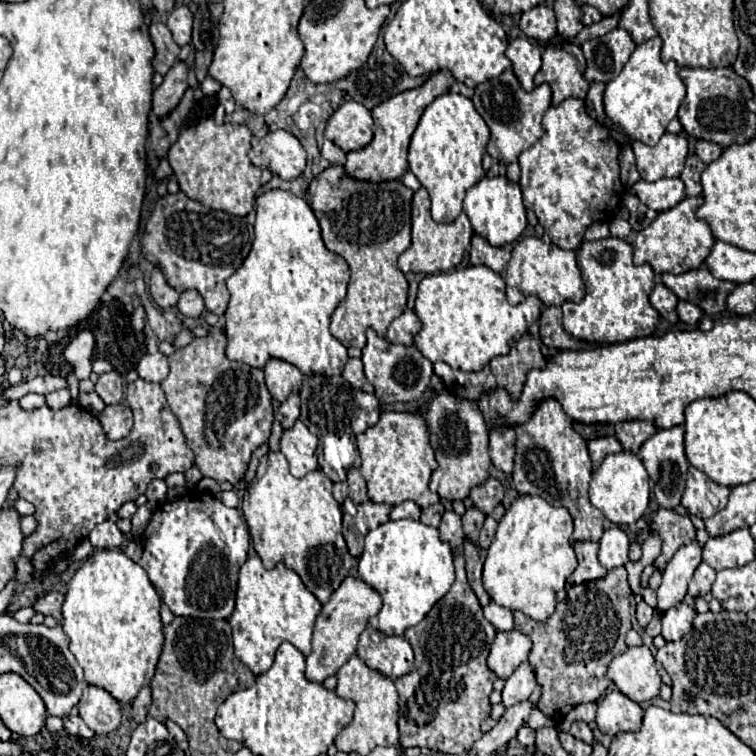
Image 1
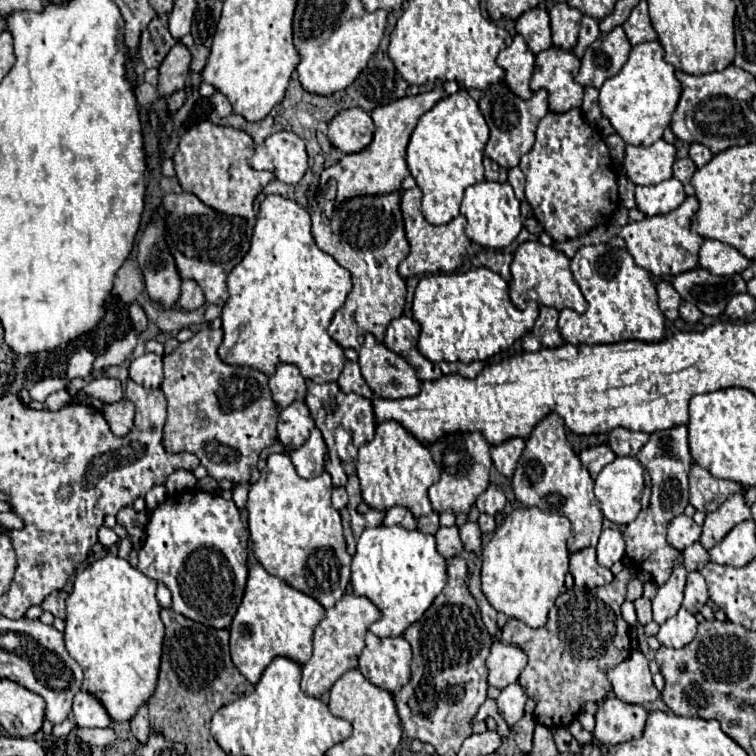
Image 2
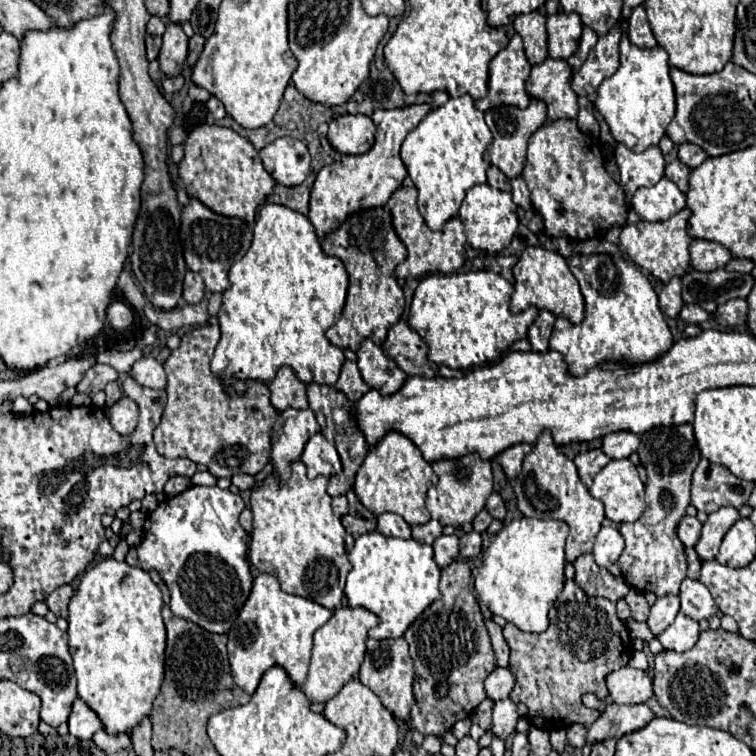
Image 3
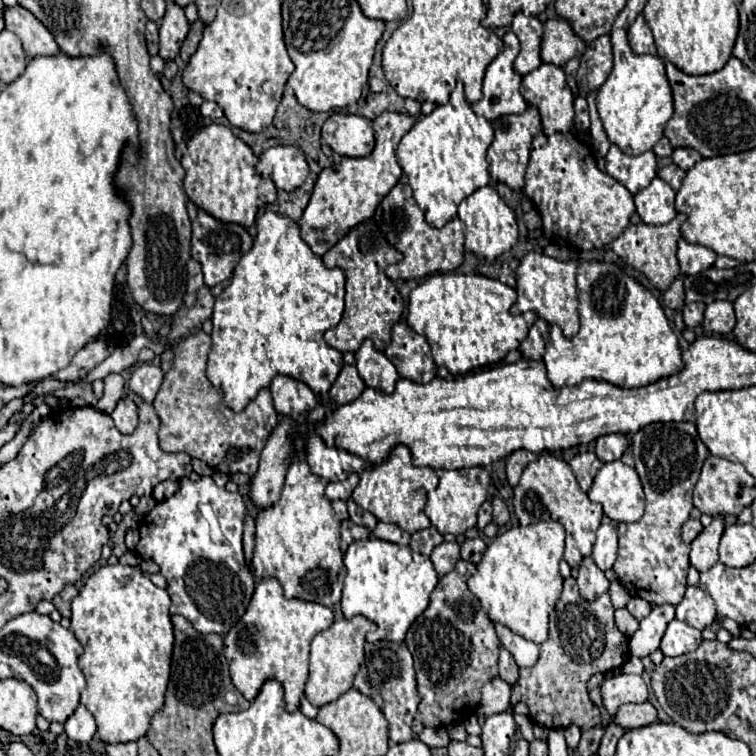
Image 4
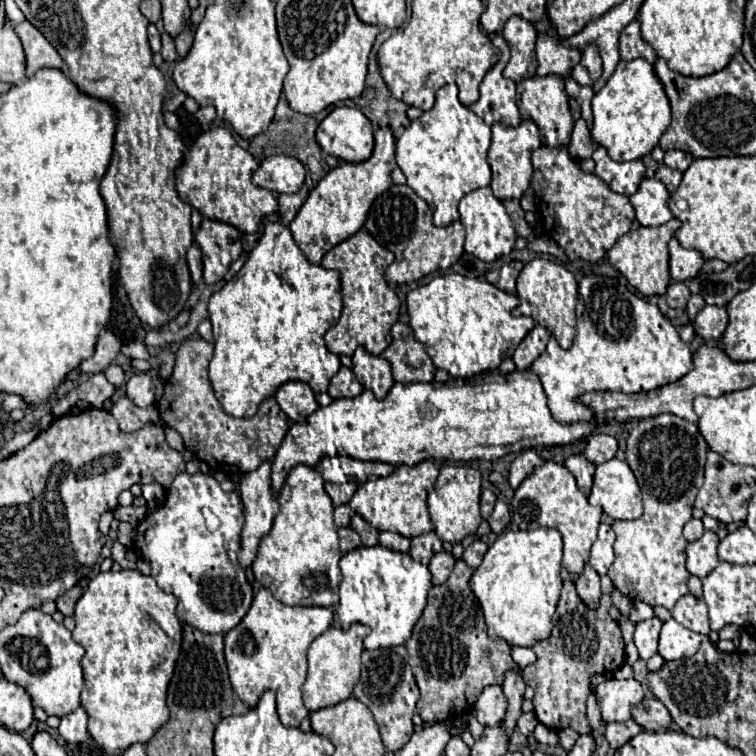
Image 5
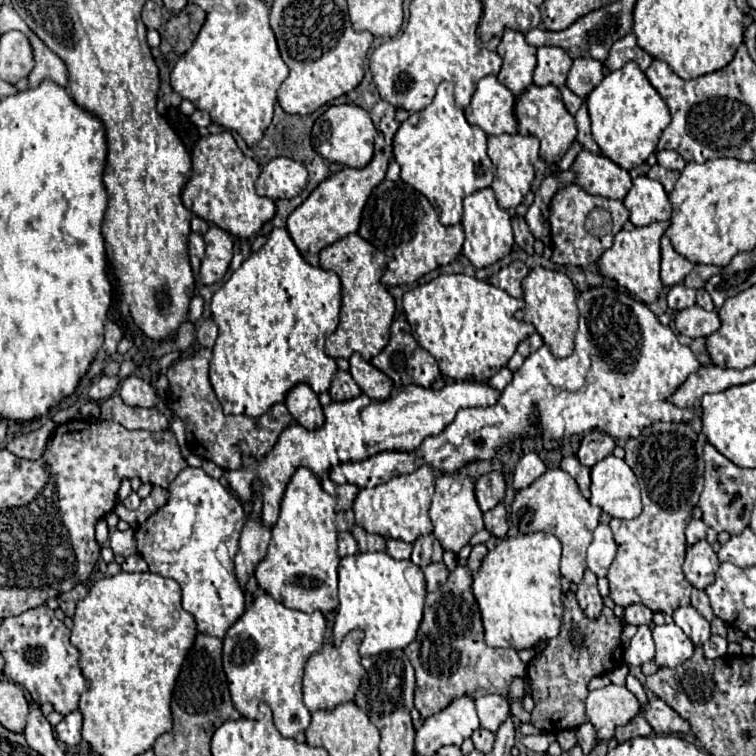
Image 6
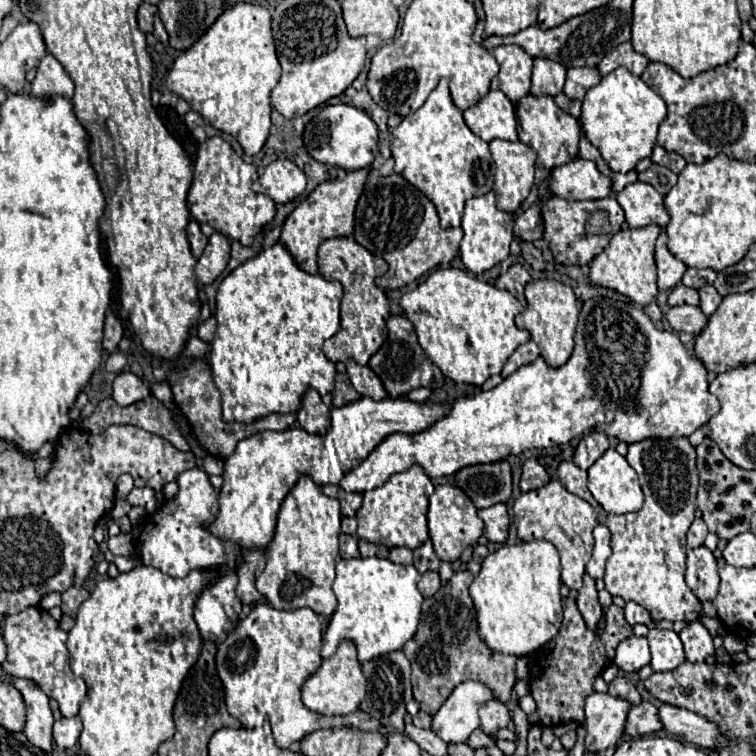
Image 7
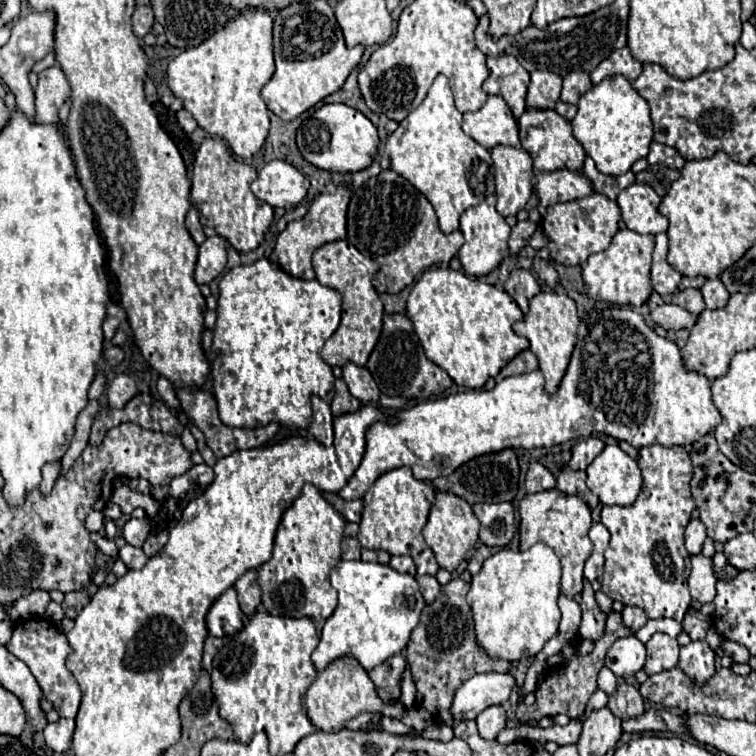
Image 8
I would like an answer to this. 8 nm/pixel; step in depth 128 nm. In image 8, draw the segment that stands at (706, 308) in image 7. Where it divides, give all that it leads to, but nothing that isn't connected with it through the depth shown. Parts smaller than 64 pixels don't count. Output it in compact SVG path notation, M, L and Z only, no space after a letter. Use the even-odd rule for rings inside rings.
M706 280L706 284L702 286L702 296L706 302L706 308L716 310L716 308L724 308L724 304L730 298L730 292L724 288L722 280Z

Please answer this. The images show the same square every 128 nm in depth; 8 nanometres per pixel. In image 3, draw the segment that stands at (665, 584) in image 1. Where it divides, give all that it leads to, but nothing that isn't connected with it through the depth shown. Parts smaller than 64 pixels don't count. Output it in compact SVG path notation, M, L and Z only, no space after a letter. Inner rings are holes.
M664 596L664 598L658 598L656 604L650 608L650 616L646 620L648 628L652 630L654 636L662 634L676 618L680 610L680 598L678 596Z

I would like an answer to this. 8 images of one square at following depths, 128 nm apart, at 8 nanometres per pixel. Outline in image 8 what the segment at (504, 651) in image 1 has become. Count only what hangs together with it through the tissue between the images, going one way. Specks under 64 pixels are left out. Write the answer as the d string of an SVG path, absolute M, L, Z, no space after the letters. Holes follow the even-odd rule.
M488 706L476 718L478 732L486 740L494 740L506 728L506 710L504 706Z

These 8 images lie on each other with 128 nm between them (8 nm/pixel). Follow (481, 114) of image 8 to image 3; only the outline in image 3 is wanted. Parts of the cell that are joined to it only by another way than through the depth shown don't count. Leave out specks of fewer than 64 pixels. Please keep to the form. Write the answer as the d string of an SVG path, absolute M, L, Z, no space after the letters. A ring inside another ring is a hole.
M514 34L508 46L492 58L488 74L488 94L482 100L476 100L474 106L482 112L498 106L526 108L530 104L530 96L524 90L528 76L530 64L524 54L522 38Z

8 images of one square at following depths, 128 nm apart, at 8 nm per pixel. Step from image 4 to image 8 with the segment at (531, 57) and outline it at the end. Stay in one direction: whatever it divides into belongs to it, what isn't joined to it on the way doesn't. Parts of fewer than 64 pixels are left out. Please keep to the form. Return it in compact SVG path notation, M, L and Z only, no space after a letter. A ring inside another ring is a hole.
M508 54L488 58L486 66L490 70L490 76L484 80L482 90L486 94L500 94L510 106L514 118L520 118L526 110L524 100L530 74L520 66L520 62L514 56Z

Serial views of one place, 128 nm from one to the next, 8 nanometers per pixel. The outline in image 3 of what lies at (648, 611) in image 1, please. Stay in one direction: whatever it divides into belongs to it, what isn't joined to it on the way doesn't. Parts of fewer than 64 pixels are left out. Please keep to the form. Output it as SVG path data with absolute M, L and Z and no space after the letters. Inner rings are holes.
M630 588L630 592L626 594L626 602L628 602L628 606L630 606L632 618L638 620L638 622L646 622L650 606L648 606L644 594L640 594L640 592L636 592L634 588Z

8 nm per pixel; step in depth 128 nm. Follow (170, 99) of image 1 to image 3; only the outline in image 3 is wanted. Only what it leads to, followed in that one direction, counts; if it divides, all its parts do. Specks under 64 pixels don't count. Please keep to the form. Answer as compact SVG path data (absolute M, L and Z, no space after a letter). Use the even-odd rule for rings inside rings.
M168 22L164 38L162 38L162 48L158 54L160 70L166 76L176 76L182 72L182 64L188 54L188 36L184 34L180 24Z

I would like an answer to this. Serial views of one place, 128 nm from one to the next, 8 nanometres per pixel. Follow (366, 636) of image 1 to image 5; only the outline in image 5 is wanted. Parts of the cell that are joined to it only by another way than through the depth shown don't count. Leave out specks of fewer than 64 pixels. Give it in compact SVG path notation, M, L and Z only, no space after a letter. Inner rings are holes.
M406 646L396 648L378 648L362 652L362 678L354 688L354 696L368 706L374 714L376 724L380 726L380 736L386 752L400 750L412 736L414 724L412 714L418 700L418 686L408 664Z

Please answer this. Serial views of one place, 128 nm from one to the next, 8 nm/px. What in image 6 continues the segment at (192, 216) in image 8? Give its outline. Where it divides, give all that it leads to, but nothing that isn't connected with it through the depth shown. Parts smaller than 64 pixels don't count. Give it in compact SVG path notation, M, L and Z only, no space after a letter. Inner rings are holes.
M192 232L192 234L190 234L190 244L188 244L188 248L190 248L190 264L192 264L192 270L194 270L194 276L198 278L200 262L202 262L202 258L204 258L204 248L206 248L204 238L202 238L200 234Z

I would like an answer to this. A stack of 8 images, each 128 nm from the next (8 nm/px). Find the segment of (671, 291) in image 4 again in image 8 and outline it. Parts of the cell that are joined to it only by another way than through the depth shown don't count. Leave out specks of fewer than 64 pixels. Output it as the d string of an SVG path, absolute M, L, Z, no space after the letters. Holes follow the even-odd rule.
M686 288L686 290L682 290L682 292L676 292L674 298L672 298L672 302L674 302L676 306L686 308L686 310L692 312L694 316L698 316L698 314L706 308L706 306L704 306L704 298L702 298L700 290L696 290L696 288Z

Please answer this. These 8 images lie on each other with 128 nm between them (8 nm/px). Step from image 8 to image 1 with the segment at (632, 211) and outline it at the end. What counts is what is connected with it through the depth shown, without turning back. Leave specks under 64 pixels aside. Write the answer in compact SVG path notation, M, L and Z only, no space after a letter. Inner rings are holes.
M660 178L656 182L638 180L632 186L632 190L648 208L652 208L656 212L674 208L686 196L684 182L680 178Z

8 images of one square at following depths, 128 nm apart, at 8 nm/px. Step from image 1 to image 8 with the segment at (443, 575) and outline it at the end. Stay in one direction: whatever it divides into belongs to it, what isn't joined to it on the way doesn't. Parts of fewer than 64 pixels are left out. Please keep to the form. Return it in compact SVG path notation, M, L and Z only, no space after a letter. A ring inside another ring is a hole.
M340 560L330 572L330 582L338 590L338 606L326 620L320 644L310 656L318 672L322 672L332 660L342 656L356 658L362 668L370 672L372 668L406 648L410 632L418 624L422 612L422 594L414 576L400 574L390 566L378 562Z

